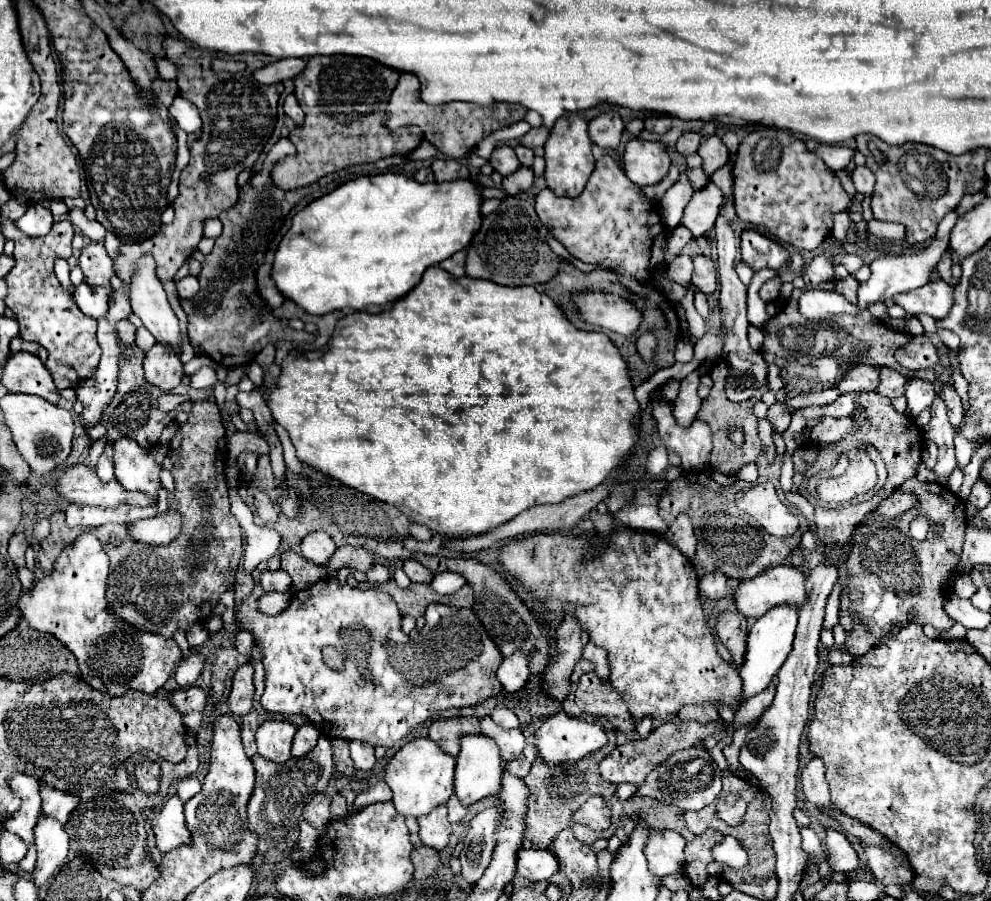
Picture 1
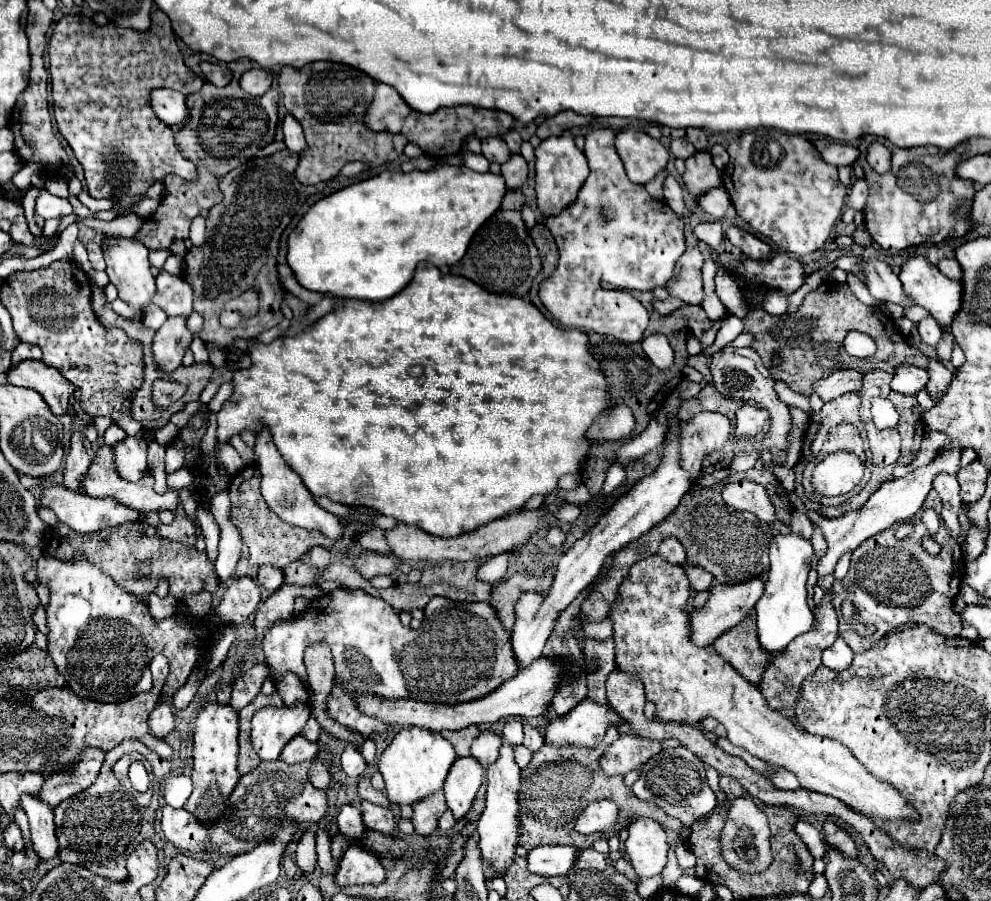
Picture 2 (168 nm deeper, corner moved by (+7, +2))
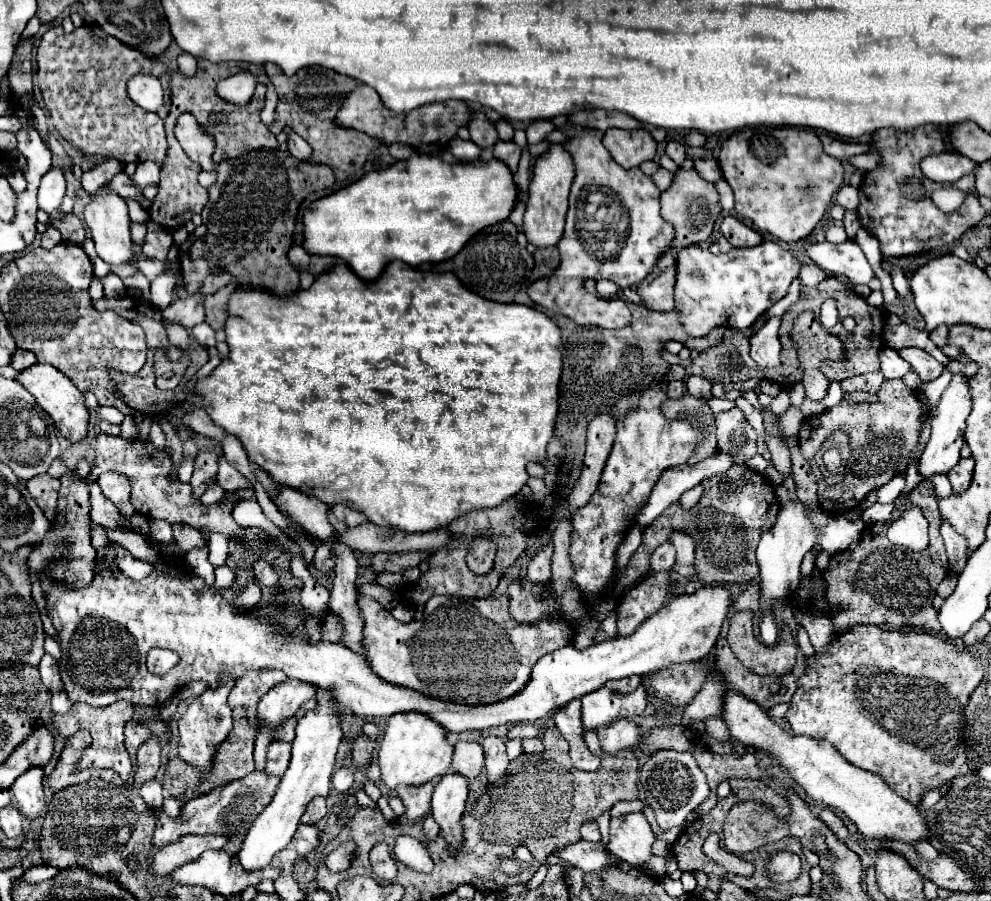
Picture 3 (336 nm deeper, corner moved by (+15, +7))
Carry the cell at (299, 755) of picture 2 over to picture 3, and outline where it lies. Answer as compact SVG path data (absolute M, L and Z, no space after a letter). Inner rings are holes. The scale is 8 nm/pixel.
M272 742L266 758L266 772L270 776L282 776L288 768L290 760L290 744L288 742Z

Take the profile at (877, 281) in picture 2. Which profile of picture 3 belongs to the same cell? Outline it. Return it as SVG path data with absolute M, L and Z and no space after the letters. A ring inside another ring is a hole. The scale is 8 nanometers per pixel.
M846 240L842 244L810 244L806 248L806 254L824 272L832 276L844 274L852 284L868 284L874 278L874 272L862 248L854 240Z

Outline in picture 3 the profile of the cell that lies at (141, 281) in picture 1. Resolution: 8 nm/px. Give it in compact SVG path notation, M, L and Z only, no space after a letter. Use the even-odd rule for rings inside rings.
M102 184L92 196L90 196L90 202L86 206L86 212L84 212L84 220L86 220L86 226L90 228L90 236L96 244L96 252L98 256L108 262L108 264L126 264L132 256L132 250L130 250L130 218L128 218L128 206L124 202L122 196L118 196L116 192L112 192L108 188L108 184Z

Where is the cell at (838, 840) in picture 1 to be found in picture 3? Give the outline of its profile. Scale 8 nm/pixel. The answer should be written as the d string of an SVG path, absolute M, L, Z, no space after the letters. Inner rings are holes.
M828 808L822 810L822 812L820 812L820 820L822 820L840 840L844 840L844 838L848 836L848 828L844 826L844 822L842 822L832 810L828 810Z

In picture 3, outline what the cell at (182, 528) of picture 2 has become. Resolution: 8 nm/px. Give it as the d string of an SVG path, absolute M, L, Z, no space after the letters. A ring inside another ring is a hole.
M174 524L174 542L180 546L184 554L188 554L194 548L206 548L208 542L204 534L188 524Z

